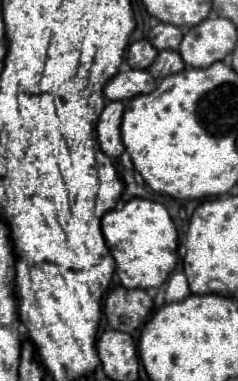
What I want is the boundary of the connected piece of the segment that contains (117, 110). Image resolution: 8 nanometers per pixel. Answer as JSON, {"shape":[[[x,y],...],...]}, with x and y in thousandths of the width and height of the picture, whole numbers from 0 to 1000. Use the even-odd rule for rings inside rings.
{"shape":[[[466,265],[441,276],[408,323],[416,386],[466,417],[508,412],[508,402],[525,396],[525,381],[508,370],[508,312],[517,312],[517,270]]]}

